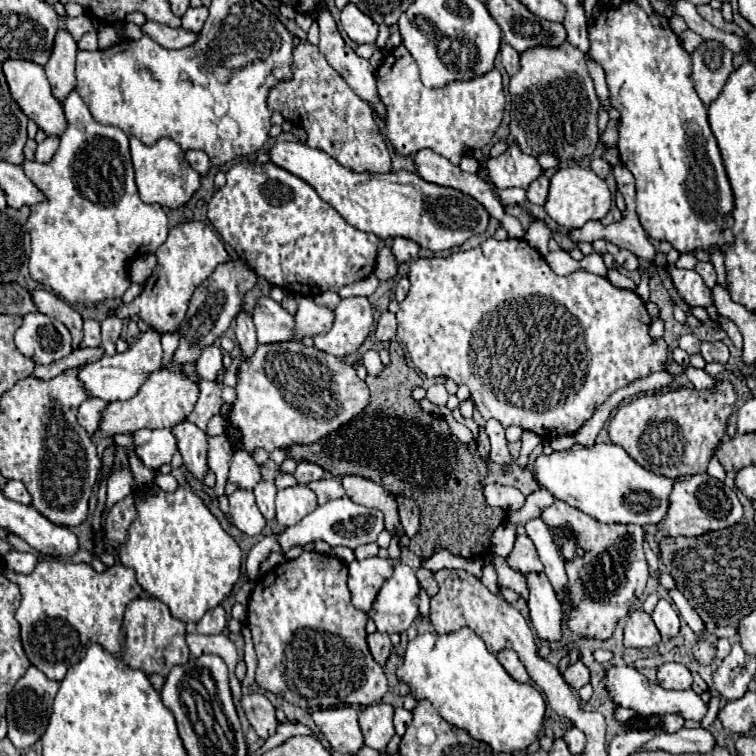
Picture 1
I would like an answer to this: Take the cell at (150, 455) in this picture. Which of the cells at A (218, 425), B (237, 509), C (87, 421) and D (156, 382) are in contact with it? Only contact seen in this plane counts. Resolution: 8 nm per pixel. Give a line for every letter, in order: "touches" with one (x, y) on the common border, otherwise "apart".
A: apart
B: apart
C: apart
D: touches (151, 429)

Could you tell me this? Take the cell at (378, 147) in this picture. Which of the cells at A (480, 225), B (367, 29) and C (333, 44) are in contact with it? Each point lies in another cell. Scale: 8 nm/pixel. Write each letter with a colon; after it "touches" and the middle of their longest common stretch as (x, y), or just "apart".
A: touches (341, 164)
B: apart
C: touches (344, 80)

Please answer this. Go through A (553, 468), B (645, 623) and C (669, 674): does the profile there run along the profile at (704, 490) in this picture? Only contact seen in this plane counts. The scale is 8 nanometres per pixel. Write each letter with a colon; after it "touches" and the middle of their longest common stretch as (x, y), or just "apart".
A: touches (668, 502)
B: apart
C: apart

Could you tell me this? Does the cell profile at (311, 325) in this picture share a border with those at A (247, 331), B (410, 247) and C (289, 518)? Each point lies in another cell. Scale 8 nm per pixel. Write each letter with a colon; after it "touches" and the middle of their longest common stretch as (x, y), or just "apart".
A: apart
B: apart
C: apart

